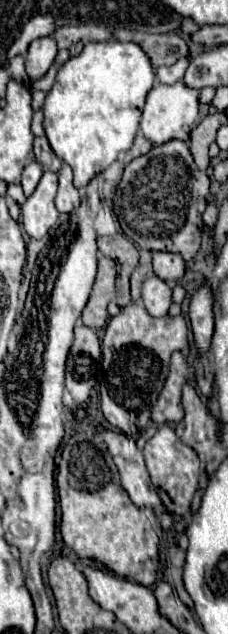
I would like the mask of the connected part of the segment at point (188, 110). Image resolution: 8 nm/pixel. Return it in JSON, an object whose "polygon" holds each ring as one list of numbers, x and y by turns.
{"polygon":[[182,81,174,85,162,85,156,83,154,89,146,97,142,121,140,121,140,131,152,145,164,145,172,139,182,139,190,141,190,131,198,123,198,89,188,89]]}

